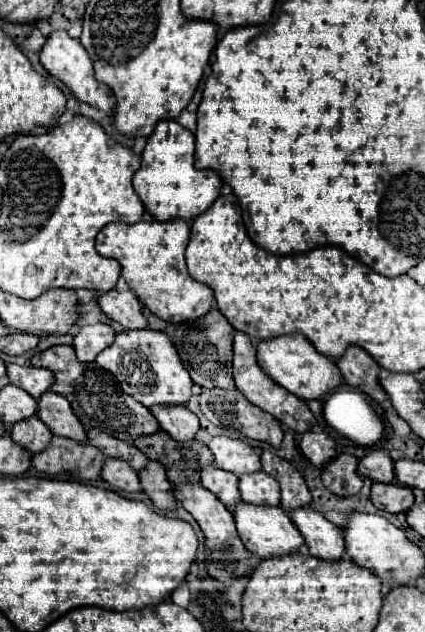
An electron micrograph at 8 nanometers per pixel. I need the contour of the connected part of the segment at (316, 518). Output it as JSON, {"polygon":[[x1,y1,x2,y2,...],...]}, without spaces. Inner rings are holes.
{"polygon":[[297,508,289,512,293,524,305,538,305,544,315,558,341,560,343,554,343,530,331,524,321,512,311,508]]}

